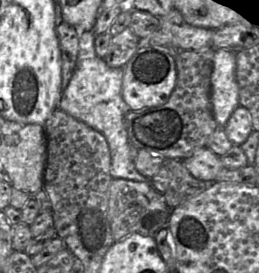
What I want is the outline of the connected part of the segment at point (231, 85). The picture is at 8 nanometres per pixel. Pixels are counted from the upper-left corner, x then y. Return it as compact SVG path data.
M224 49L214 53L211 75L212 112L219 128L224 128L239 104L236 79L236 54Z

